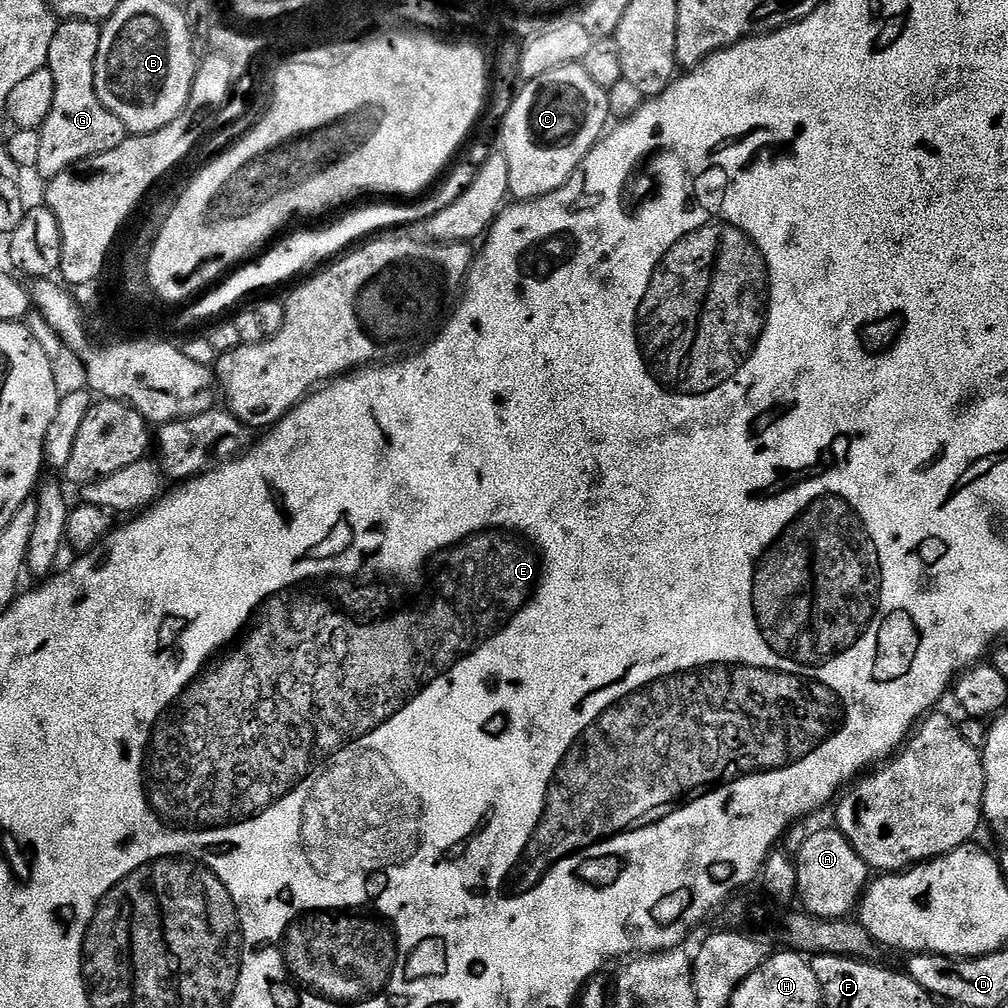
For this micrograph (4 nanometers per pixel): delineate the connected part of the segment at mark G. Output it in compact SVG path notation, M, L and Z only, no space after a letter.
M64 20L57 23L54 42L50 42L50 54L46 67L54 74L54 106L46 118L46 122L38 130L42 138L42 146L38 153L35 171L44 175L45 181L53 180L58 174L69 171L79 160L91 161L103 152L114 150L126 138L124 124L102 102L96 93L96 59L100 45L101 25L94 20Z

